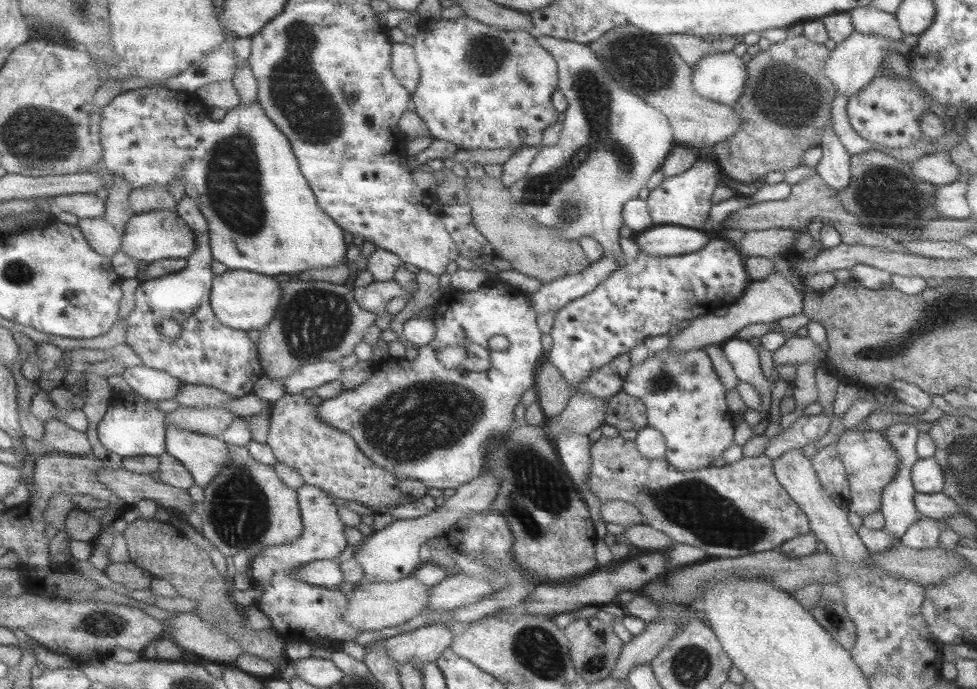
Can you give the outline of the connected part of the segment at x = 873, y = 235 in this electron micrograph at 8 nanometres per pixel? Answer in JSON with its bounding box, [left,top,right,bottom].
[718,173,903,253]

